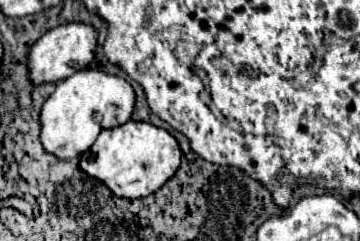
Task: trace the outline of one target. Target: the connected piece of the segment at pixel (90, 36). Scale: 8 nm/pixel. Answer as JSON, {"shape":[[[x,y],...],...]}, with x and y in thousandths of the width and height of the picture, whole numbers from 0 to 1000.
{"shape":[[[169,100],[136,133],[125,133],[81,207],[75,224],[75,282],[81,282],[81,332],[97,357],[136,349],[136,340],[169,340],[208,307],[214,290],[231,290],[253,249],[269,191],[269,133],[258,108],[242,100]]]}

